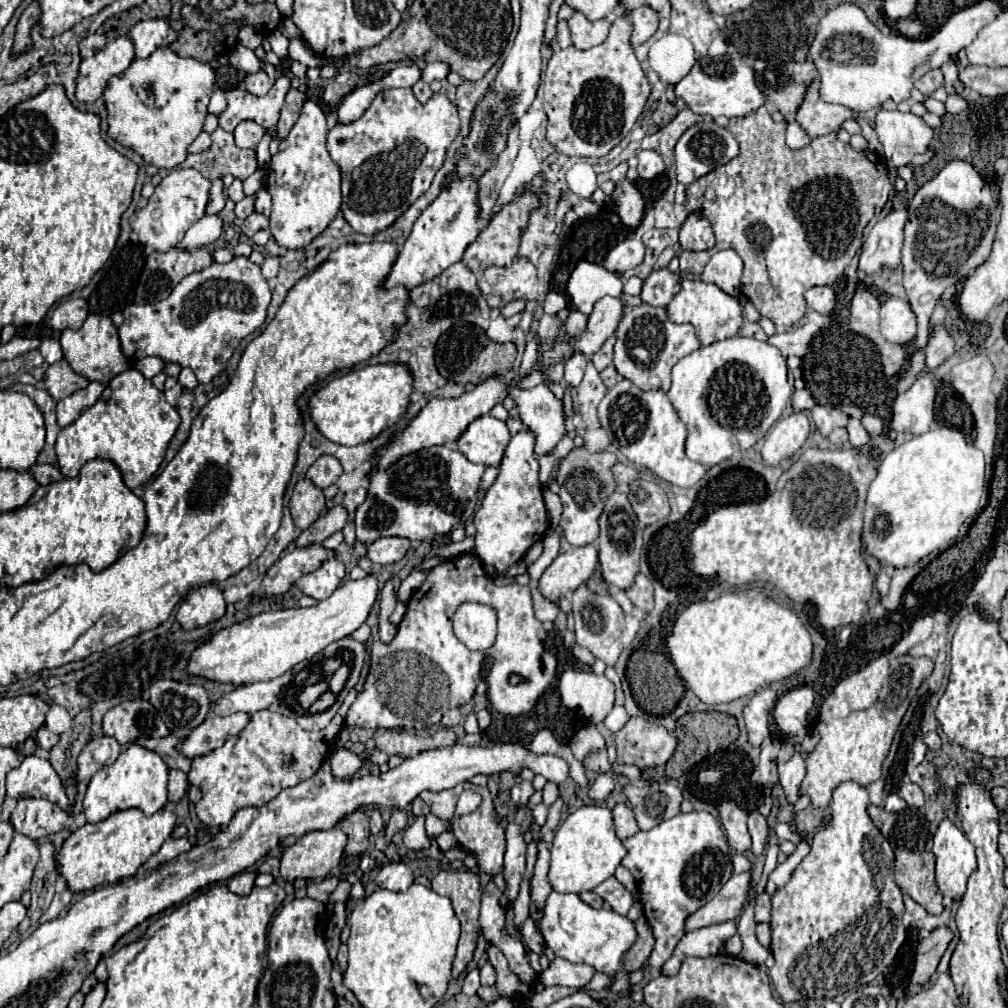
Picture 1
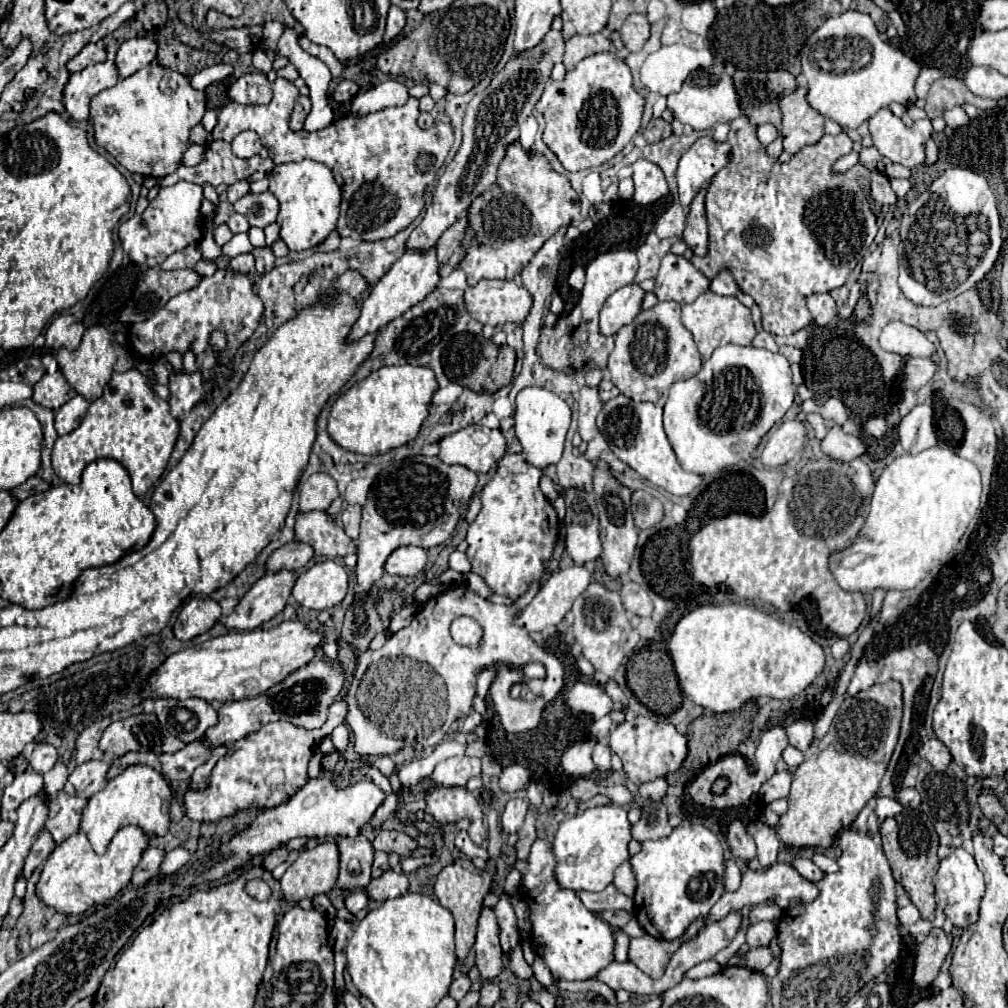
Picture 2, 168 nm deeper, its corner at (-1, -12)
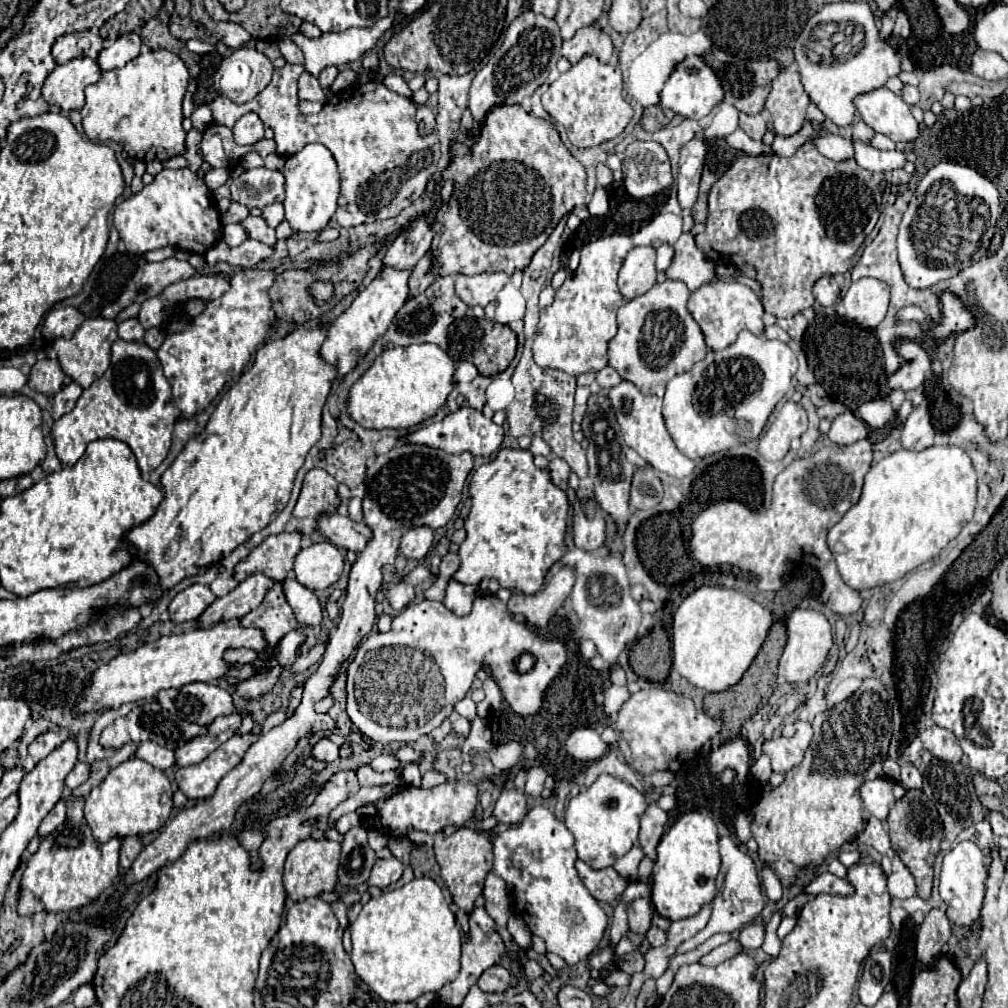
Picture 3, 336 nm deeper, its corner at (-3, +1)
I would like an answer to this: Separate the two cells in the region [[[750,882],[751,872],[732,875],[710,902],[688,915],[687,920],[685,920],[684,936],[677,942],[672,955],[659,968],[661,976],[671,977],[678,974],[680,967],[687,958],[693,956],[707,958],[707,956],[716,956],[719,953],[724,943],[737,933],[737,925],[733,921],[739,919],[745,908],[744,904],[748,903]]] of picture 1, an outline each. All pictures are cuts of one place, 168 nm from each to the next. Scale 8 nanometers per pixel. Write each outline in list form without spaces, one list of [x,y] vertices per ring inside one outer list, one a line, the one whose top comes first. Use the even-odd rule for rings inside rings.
[[[751,872],[732,875],[710,902],[688,915],[685,920],[685,933],[703,926],[739,919],[745,908],[744,904],[748,903],[750,882]]]
[[[727,920],[684,933],[674,947],[672,955],[659,968],[661,976],[671,977],[678,974],[687,958],[716,956],[724,943],[737,933],[737,925],[734,923],[732,920]]]

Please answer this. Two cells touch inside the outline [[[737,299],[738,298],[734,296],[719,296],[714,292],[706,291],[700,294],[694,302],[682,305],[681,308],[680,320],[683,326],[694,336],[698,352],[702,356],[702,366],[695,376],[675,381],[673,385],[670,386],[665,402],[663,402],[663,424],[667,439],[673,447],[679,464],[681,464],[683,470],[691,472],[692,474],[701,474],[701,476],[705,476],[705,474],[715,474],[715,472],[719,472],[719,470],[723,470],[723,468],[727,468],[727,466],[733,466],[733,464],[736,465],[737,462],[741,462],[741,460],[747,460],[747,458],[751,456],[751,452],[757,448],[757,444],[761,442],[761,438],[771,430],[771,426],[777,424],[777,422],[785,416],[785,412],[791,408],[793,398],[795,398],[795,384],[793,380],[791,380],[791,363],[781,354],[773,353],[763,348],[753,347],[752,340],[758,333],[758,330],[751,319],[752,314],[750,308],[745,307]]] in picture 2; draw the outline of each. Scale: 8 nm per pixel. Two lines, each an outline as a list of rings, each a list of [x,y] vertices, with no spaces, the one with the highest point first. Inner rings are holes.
[[[706,291],[694,302],[682,305],[680,320],[683,326],[693,334],[702,361],[708,360],[716,348],[726,344],[752,345],[758,330],[751,319],[750,308],[745,307],[737,299],[734,296],[719,296],[714,292]]]
[[[726,344],[716,348],[708,360],[702,361],[701,369],[695,376],[675,381],[663,402],[663,424],[683,470],[705,476],[747,460],[761,438],[785,416],[793,404],[795,384],[791,380],[790,364],[785,356],[763,348]]]

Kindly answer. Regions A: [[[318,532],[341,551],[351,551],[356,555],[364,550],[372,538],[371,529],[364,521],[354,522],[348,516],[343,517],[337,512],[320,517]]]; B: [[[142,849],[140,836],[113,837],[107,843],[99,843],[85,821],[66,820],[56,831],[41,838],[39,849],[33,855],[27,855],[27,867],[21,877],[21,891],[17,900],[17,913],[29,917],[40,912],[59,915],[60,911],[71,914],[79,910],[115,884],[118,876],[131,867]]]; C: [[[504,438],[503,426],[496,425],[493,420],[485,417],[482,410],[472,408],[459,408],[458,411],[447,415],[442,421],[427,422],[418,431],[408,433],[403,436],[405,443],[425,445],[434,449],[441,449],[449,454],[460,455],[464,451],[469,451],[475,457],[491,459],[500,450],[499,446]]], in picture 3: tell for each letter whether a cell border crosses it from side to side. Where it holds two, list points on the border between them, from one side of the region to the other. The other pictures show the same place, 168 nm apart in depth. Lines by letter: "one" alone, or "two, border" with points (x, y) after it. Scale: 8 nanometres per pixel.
A: one
B: two, border (121, 838), (118, 852), (118, 865), (121, 871)
C: one

